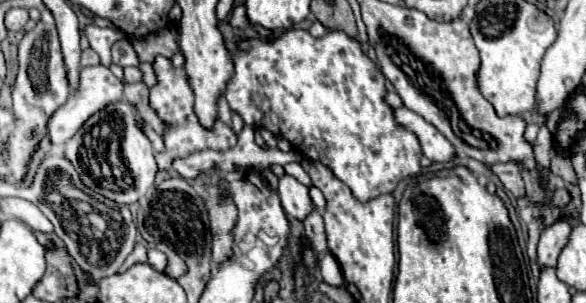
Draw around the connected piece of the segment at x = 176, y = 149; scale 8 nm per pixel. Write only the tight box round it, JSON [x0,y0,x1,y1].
[150,56,236,170]

